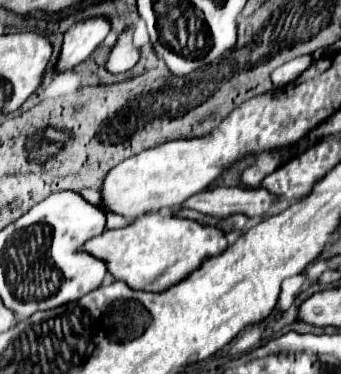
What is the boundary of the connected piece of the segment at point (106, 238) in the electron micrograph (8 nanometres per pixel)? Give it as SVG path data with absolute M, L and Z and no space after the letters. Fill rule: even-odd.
M151 212L119 230L105 230L85 244L85 252L107 262L109 274L139 290L167 290L171 284L193 272L207 256L227 248L227 236L219 226L207 226L189 218Z

